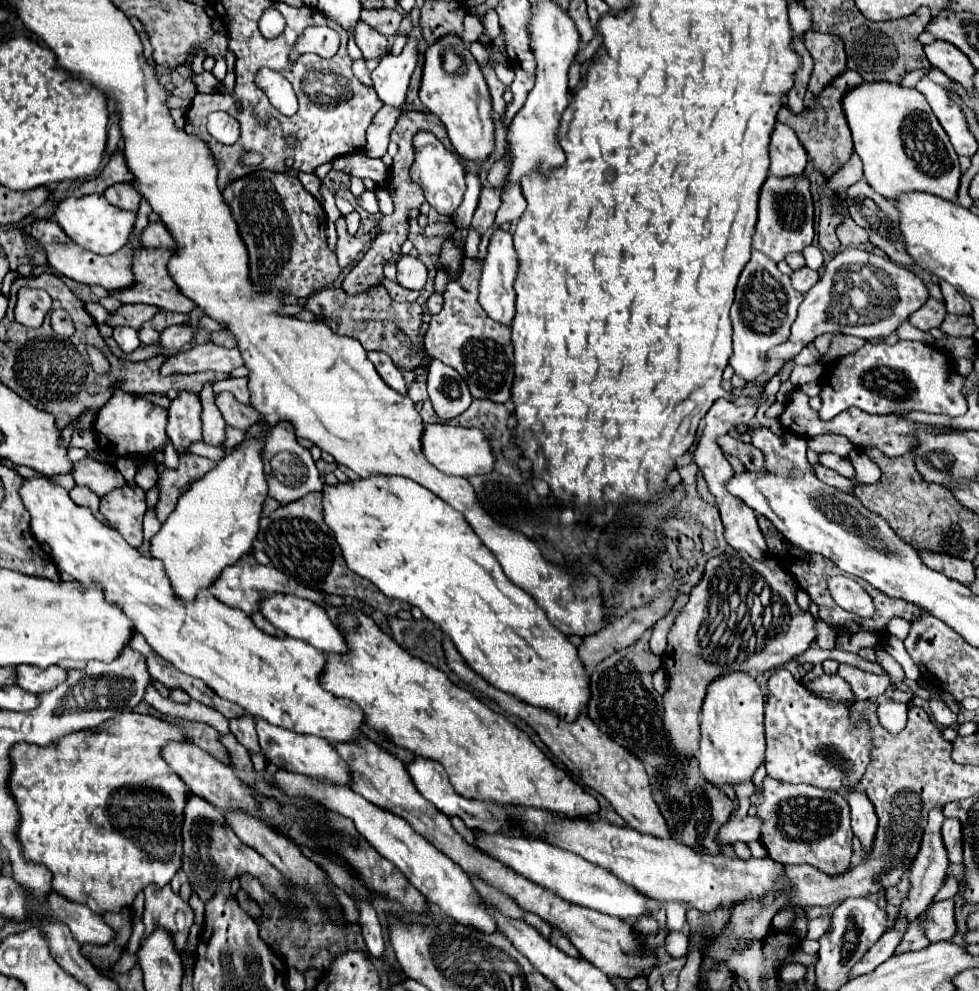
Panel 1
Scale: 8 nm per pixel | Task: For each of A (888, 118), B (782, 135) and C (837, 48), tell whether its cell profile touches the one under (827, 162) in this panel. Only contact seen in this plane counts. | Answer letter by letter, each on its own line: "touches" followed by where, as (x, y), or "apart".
A: touches (844, 114)
B: touches (796, 136)
C: touches (830, 81)

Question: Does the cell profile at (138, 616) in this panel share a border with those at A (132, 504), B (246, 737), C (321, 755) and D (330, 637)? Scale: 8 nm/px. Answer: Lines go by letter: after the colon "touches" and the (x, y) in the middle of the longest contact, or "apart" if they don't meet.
A: touches (121, 535)
B: touches (251, 715)
C: touches (293, 730)
D: touches (307, 643)

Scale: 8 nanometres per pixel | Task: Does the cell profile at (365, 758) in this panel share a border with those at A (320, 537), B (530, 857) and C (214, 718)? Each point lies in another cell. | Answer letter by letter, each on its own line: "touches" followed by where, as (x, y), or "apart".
A: apart
B: touches (548, 889)
C: apart

